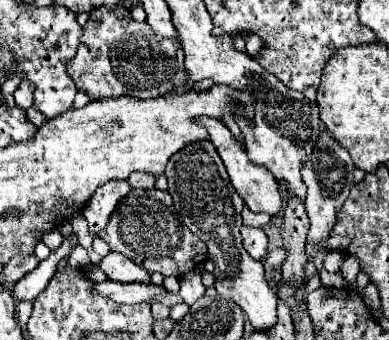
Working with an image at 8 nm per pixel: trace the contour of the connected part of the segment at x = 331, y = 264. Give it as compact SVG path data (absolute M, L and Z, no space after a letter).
M332 251L326 255L326 261L324 261L324 269L326 271L338 271L340 265L344 263L344 255L338 253L338 251Z

